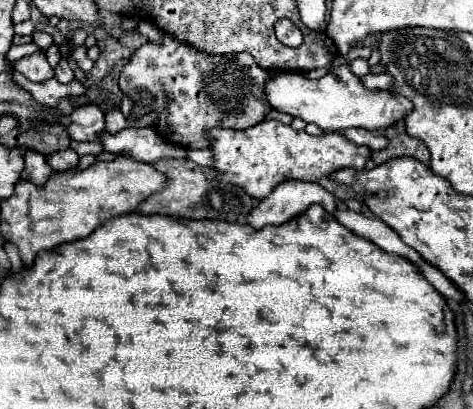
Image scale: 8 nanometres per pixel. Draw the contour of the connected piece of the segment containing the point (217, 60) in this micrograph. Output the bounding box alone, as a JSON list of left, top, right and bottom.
[118,29,272,149]

